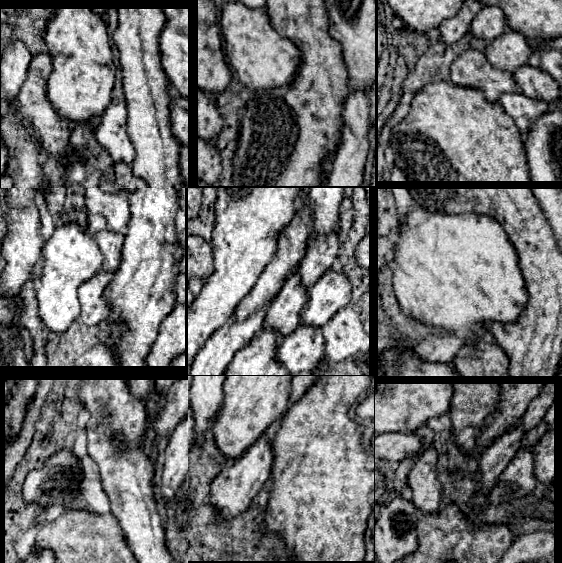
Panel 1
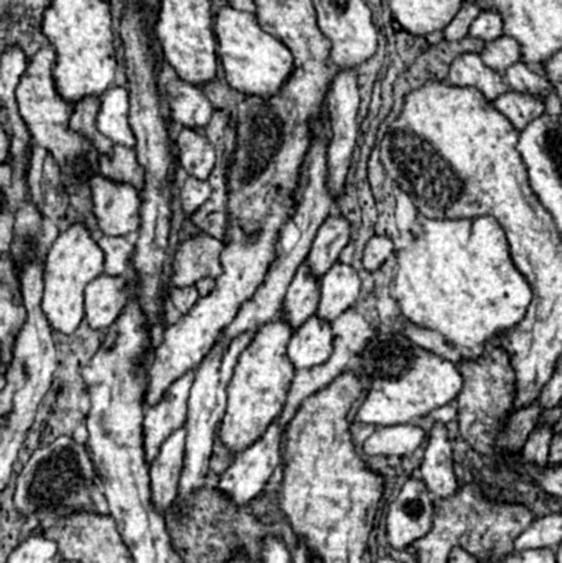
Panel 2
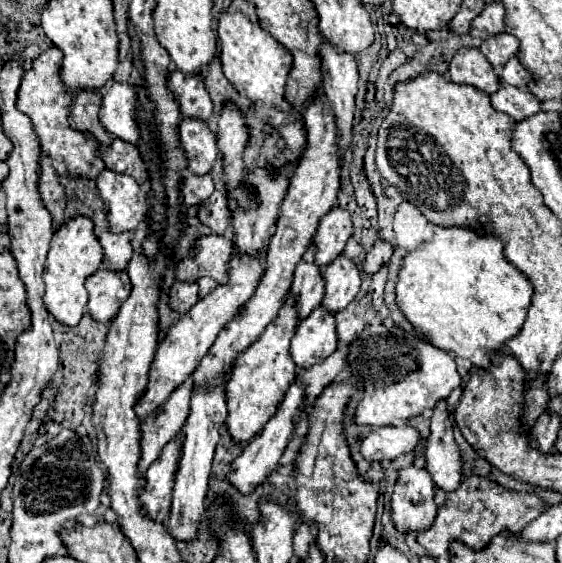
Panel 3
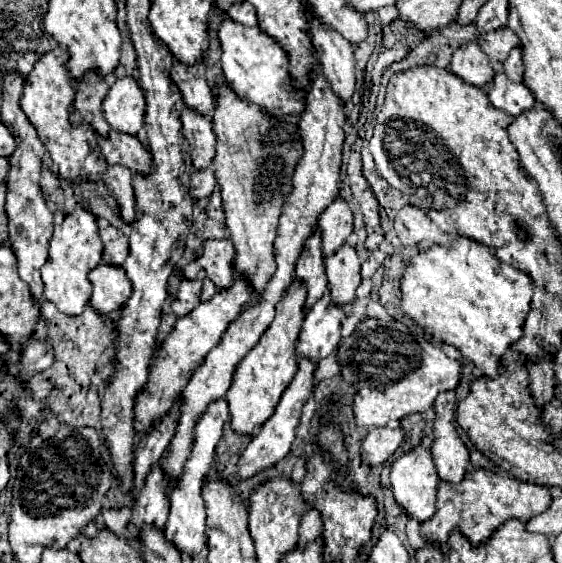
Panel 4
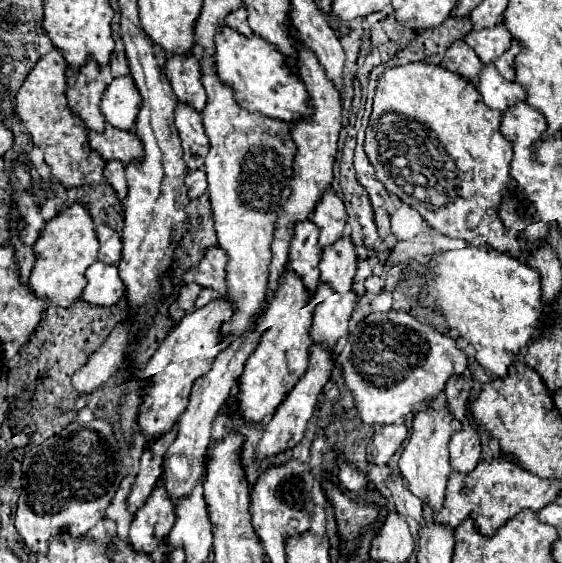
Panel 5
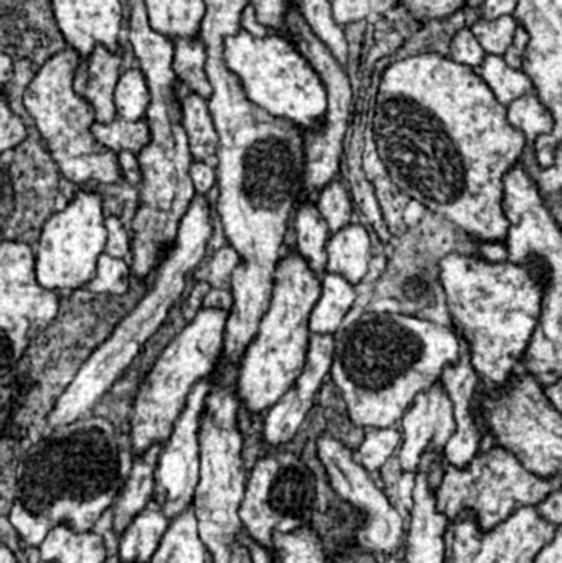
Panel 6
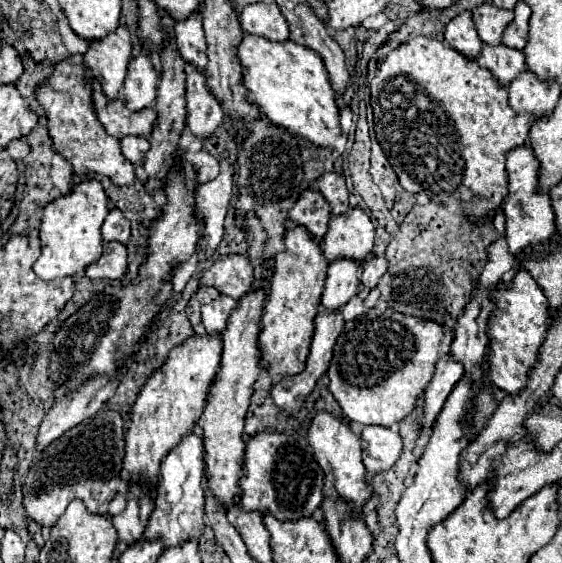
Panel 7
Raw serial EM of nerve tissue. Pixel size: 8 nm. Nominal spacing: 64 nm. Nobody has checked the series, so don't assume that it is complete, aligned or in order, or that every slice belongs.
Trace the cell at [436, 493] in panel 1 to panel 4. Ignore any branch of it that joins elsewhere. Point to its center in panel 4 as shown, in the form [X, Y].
[451, 459]

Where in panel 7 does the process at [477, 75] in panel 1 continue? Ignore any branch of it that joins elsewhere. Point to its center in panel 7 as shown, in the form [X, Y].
[460, 34]

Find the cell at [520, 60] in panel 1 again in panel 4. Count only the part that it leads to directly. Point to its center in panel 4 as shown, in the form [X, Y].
[498, 45]

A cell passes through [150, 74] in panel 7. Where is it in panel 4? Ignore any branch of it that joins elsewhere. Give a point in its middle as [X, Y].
[123, 107]

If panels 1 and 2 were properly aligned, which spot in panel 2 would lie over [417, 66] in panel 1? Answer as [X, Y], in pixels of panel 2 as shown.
[415, 73]

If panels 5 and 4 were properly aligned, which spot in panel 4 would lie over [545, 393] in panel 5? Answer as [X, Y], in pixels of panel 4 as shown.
[538, 396]

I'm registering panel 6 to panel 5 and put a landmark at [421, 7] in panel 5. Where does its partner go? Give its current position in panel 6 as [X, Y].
[428, 4]

